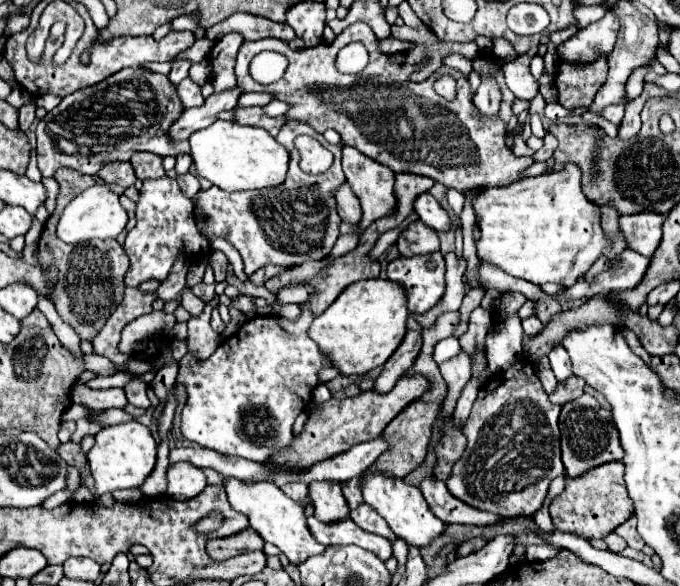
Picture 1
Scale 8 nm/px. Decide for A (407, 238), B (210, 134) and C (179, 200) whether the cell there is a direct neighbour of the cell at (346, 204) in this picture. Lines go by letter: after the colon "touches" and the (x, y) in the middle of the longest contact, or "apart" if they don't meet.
A: apart
B: apart
C: touches (336, 204)

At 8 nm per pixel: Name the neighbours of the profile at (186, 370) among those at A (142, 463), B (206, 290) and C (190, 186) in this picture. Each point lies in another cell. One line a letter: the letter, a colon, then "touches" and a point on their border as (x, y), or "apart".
A: apart
B: apart
C: apart

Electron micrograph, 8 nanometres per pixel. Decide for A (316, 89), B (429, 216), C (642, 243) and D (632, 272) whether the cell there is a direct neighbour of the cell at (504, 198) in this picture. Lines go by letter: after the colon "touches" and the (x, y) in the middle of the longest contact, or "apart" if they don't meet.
A: touches (498, 186)
B: apart
C: touches (624, 240)
D: touches (619, 253)

